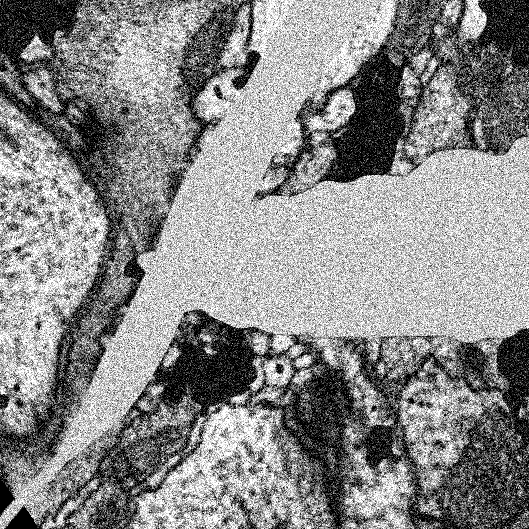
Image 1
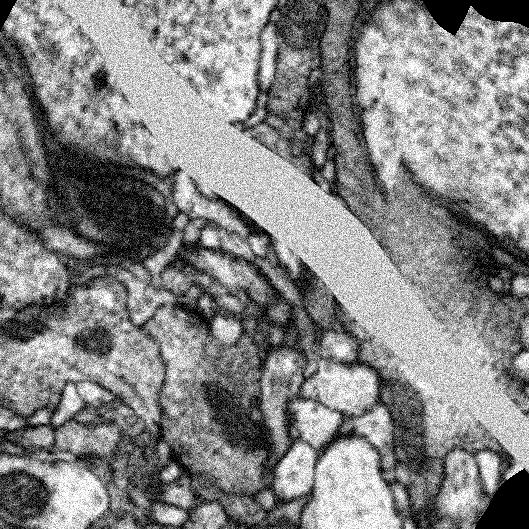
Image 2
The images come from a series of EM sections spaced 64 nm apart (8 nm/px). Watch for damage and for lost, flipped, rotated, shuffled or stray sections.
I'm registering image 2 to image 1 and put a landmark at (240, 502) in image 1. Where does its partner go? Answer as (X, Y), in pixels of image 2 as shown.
(181, 54)

